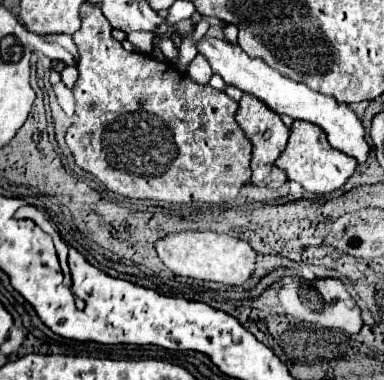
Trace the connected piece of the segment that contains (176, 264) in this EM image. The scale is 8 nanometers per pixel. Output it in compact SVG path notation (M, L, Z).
M180 232L168 234L156 242L156 252L166 268L176 276L194 280L210 280L226 286L242 286L250 280L256 268L256 252L248 242L216 232Z

